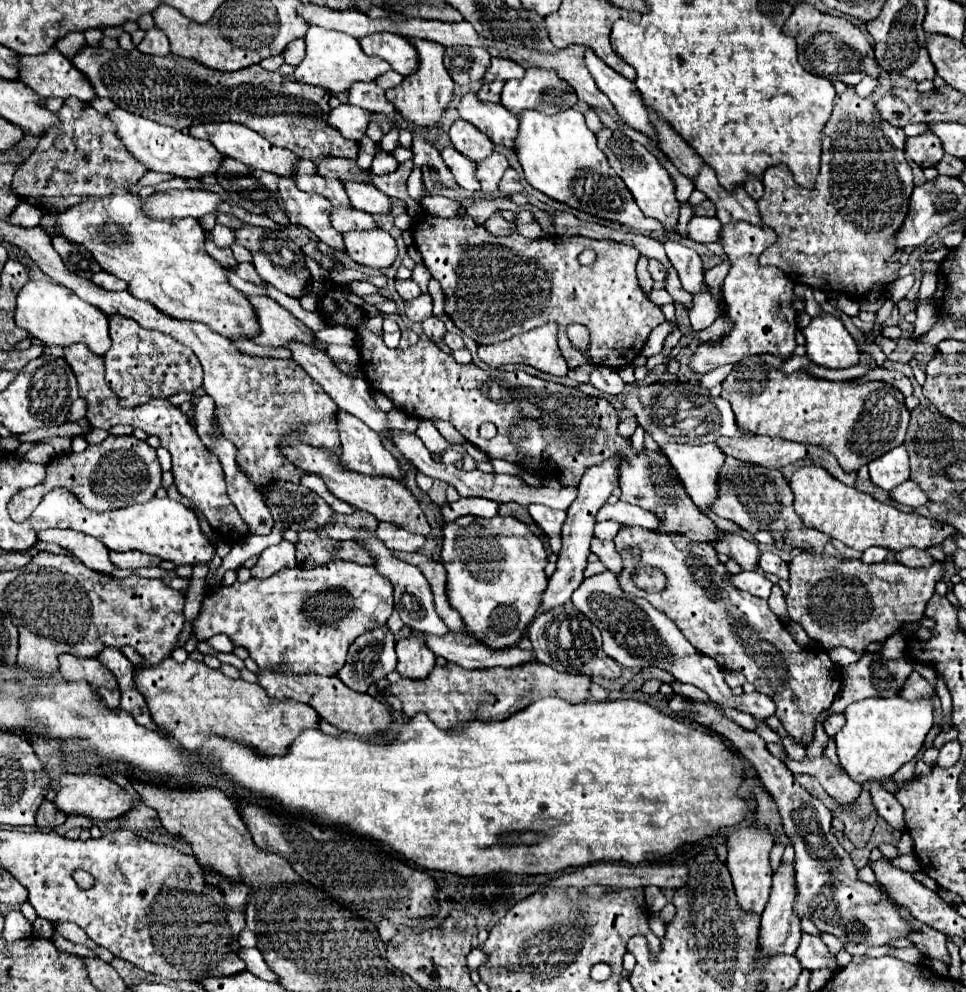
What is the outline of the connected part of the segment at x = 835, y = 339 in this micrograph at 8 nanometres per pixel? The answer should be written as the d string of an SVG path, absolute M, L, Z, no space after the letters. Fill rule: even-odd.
M821 312L801 330L807 356L813 364L825 368L849 368L859 362L859 348L837 316Z

